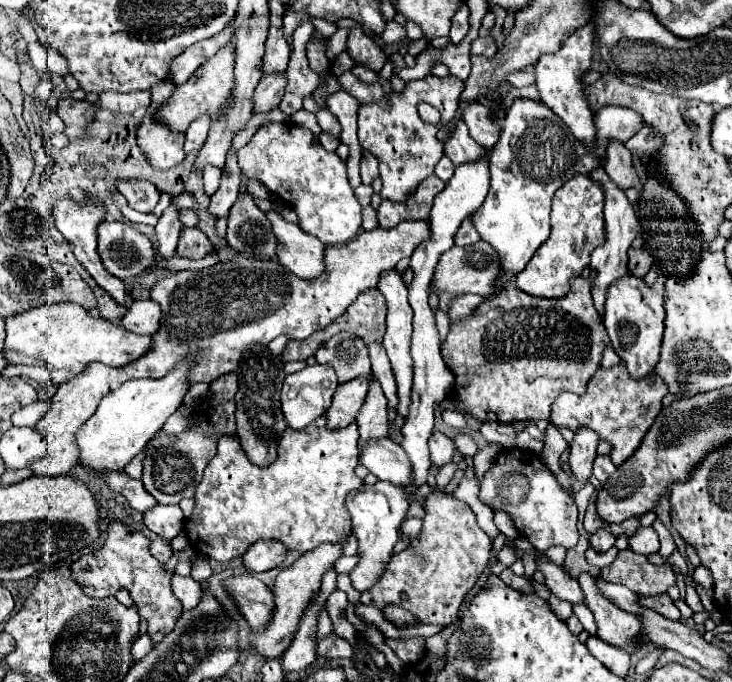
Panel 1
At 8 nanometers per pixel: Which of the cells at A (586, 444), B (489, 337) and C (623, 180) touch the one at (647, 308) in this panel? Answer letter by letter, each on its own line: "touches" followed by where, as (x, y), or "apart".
A: apart
B: touches (606, 330)
C: apart

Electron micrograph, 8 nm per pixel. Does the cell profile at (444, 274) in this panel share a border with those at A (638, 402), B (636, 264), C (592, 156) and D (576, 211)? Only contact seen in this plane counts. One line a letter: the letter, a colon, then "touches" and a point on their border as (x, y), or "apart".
A: apart
B: apart
C: touches (499, 263)
D: apart

